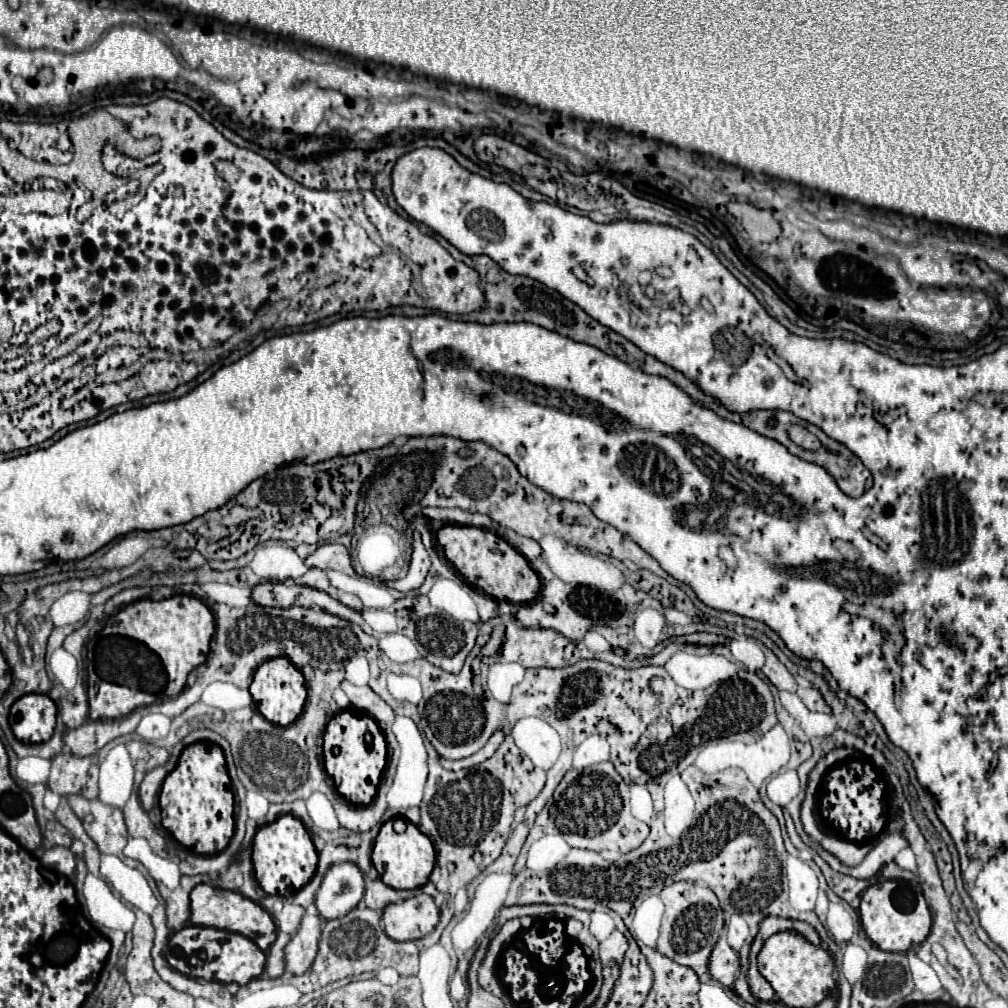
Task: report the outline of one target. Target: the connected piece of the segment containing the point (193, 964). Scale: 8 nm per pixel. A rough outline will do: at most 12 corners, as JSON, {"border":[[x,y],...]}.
{"border":[[185,925],[165,959],[183,975],[239,985],[263,951],[231,931]]}

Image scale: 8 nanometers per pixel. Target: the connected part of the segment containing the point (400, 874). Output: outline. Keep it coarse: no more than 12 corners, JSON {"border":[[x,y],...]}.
{"border":[[413,823],[379,829],[371,861],[385,885],[419,889],[433,843]]}

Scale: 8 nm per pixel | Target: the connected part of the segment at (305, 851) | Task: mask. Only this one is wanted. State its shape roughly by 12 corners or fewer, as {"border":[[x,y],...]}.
{"border":[[281,815],[253,837],[267,895],[289,897],[317,867],[301,819]]}

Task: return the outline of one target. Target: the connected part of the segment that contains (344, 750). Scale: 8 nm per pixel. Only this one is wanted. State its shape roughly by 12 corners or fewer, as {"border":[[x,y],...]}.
{"border":[[369,715],[327,723],[323,763],[339,795],[369,805],[387,765]]}

